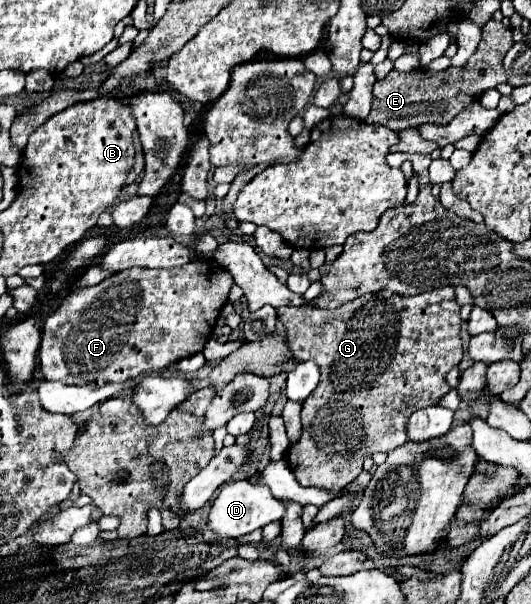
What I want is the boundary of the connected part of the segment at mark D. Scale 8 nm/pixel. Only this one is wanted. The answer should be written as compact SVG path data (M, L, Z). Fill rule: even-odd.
M235 481L221 487L221 493L209 511L209 527L221 537L237 539L259 527L265 527L271 521L279 521L283 515L285 515L283 503L271 495L267 485L253 485L251 481Z

